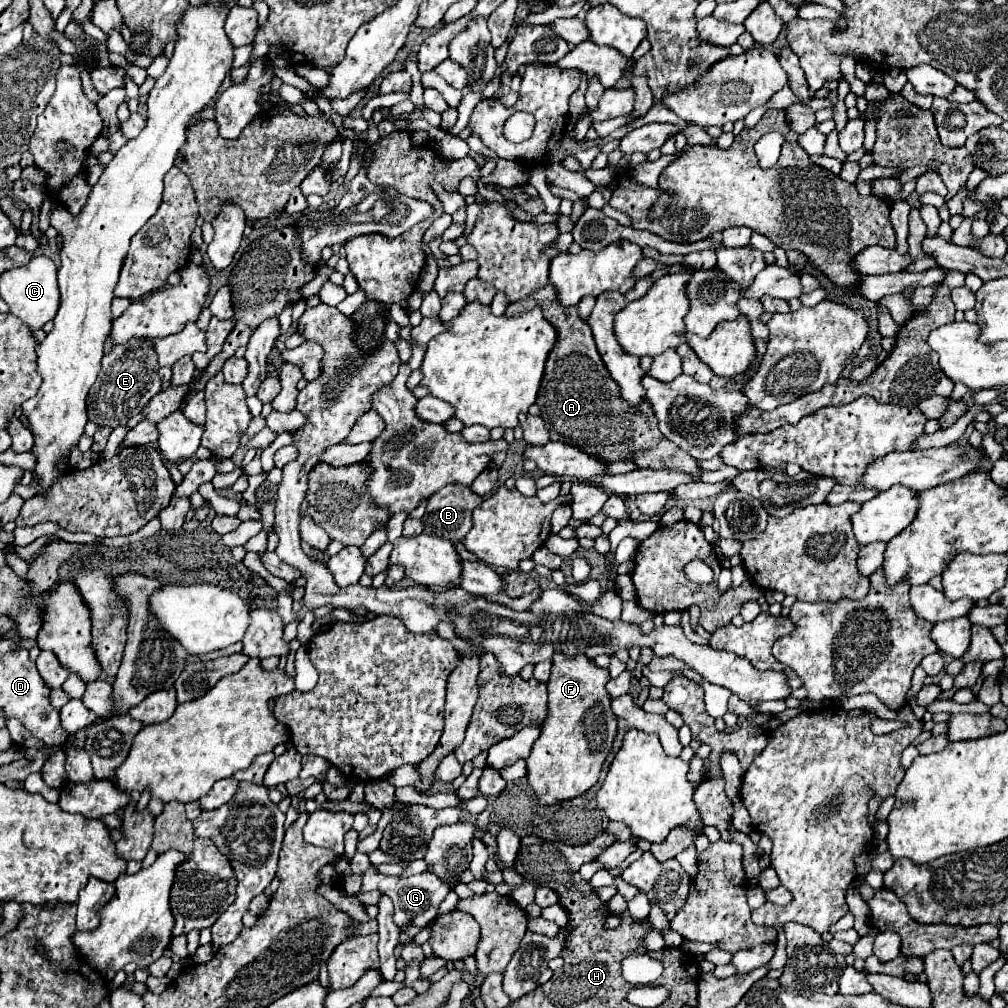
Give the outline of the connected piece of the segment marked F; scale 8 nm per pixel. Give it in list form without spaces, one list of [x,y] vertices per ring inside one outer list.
[[[554,654],[554,666],[548,680],[548,718],[542,726],[540,738],[534,742],[532,754],[526,758],[528,784],[534,788],[536,798],[542,806],[552,806],[564,800],[578,798],[598,782],[604,760],[612,752],[612,744],[618,732],[618,720],[610,710],[610,694],[606,692],[608,680],[608,670],[598,668],[588,658],[576,656],[568,660],[564,654]]]

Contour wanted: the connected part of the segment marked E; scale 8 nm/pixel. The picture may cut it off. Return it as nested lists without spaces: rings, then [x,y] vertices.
[[[130,340],[128,346],[116,344],[104,354],[102,358],[102,370],[92,384],[86,406],[88,406],[88,420],[98,426],[124,426],[128,420],[136,414],[140,414],[152,396],[156,396],[162,390],[162,380],[158,376],[160,364],[158,356],[154,352],[152,340]]]

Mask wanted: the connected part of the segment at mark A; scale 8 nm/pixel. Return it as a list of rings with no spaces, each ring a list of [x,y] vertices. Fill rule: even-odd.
[[[548,284],[520,302],[512,302],[506,310],[506,316],[528,312],[534,306],[542,306],[544,318],[558,330],[558,342],[552,350],[552,356],[548,356],[546,372],[536,400],[542,412],[540,418],[546,426],[550,426],[550,438],[582,448],[584,452],[594,454],[604,462],[630,458],[632,450],[644,450],[644,446],[654,446],[660,438],[664,438],[656,426],[656,416],[652,414],[648,400],[644,406],[640,406],[640,410],[624,406],[620,390],[616,382],[612,382],[596,350],[588,322],[578,316],[578,308],[562,306],[558,302],[556,288]]]

